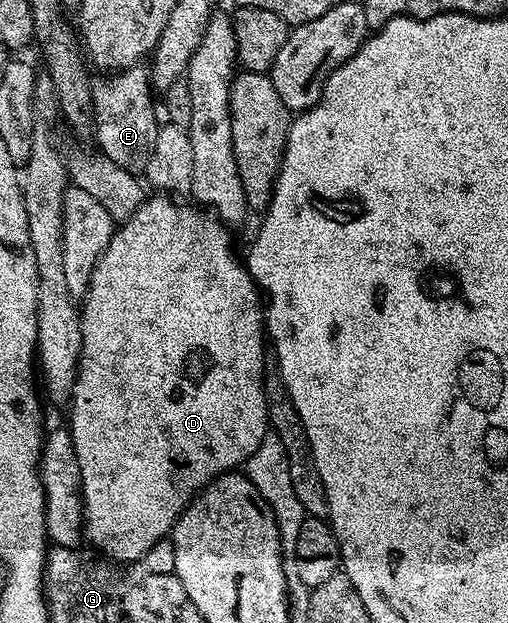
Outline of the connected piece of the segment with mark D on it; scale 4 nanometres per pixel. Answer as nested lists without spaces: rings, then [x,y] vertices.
[[[155,192],[144,197],[142,204],[137,208],[137,212],[133,212],[133,216],[129,216],[127,221],[122,223],[116,229],[115,235],[109,240],[109,244],[105,248],[105,252],[97,260],[97,264],[91,273],[91,279],[87,285],[87,295],[81,299],[81,336],[83,337],[83,347],[81,348],[81,356],[79,357],[79,375],[75,381],[75,388],[71,391],[71,401],[69,403],[69,411],[71,410],[71,423],[69,429],[71,439],[73,440],[73,448],[77,452],[77,464],[81,464],[81,476],[79,482],[83,485],[83,517],[85,519],[85,538],[89,543],[92,542],[96,546],[100,555],[106,556],[110,561],[120,564],[135,564],[145,556],[145,552],[149,552],[149,548],[153,548],[153,544],[157,540],[168,537],[171,529],[175,527],[176,520],[179,515],[192,505],[193,499],[204,488],[210,486],[214,478],[218,478],[220,474],[226,474],[234,471],[236,468],[242,467],[249,456],[253,456],[253,452],[257,452],[257,444],[261,444],[261,440],[269,432],[269,423],[267,421],[267,393],[263,387],[265,381],[265,369],[263,370],[263,342],[265,346],[265,298],[261,293],[260,287],[256,286],[255,279],[248,272],[246,265],[235,255],[235,250],[231,247],[231,234],[226,225],[220,222],[218,218],[212,216],[206,209],[200,208],[198,205],[178,206],[174,202],[174,197],[168,196],[163,192]]]

